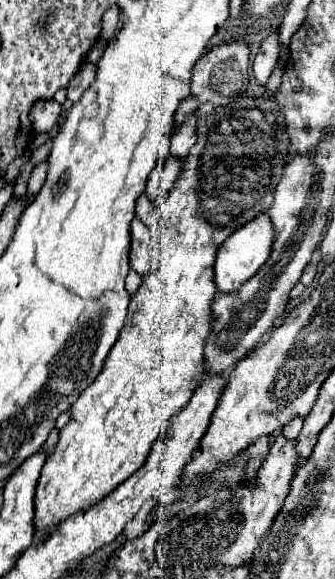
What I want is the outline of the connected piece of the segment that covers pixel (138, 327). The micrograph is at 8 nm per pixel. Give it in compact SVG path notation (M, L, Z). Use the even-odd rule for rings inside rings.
M255 82L255 84L249 84L245 92L241 92L241 96L237 96L237 100L233 100L233 104L225 104L225 106L217 106L215 108L215 114L211 116L203 116L197 120L197 136L199 140L195 142L195 146L189 150L189 156L185 160L185 168L183 168L183 174L177 178L175 186L171 188L169 192L169 198L159 206L159 224L161 224L161 230L151 238L151 268L149 268L149 274L143 278L139 290L135 292L135 296L131 298L131 304L129 304L129 314L127 314L127 320L125 320L125 326L115 342L115 346L111 348L105 364L103 364L103 370L99 372L97 380L93 380L93 384L89 384L85 388L85 392L81 392L81 396L73 402L73 408L71 408L71 420L67 422L67 426L61 428L61 434L59 434L59 442L53 450L53 454L45 460L45 466L41 470L41 478L39 478L39 484L37 484L37 490L35 490L35 542L43 542L47 540L53 532L57 532L61 520L65 520L67 516L73 516L75 512L85 512L87 508L91 508L93 504L97 504L99 500L103 500L107 496L107 492L113 492L121 482L125 482L133 472L137 472L137 468L141 468L141 464L145 464L149 452L151 452L151 446L153 446L153 440L157 440L157 436L161 436L163 432L167 432L169 428L169 420L189 402L189 398L193 396L199 380L203 378L203 372L205 372L205 362L203 362L203 344L205 344L205 338L209 336L209 330L211 330L211 300L213 296L217 294L215 290L215 282L213 282L213 262L215 262L215 252L219 248L219 244L223 240L227 240L229 234L233 234L235 230L239 230L245 222L253 220L257 214L263 214L267 212L267 208L273 204L273 192L275 192L275 186L279 184L279 178L281 178L281 172L285 168L285 158L287 158L287 146L289 146L289 138L285 134L285 124L283 124L283 116L279 114L279 108L277 104L273 102L273 94L271 92L265 92L265 88Z

